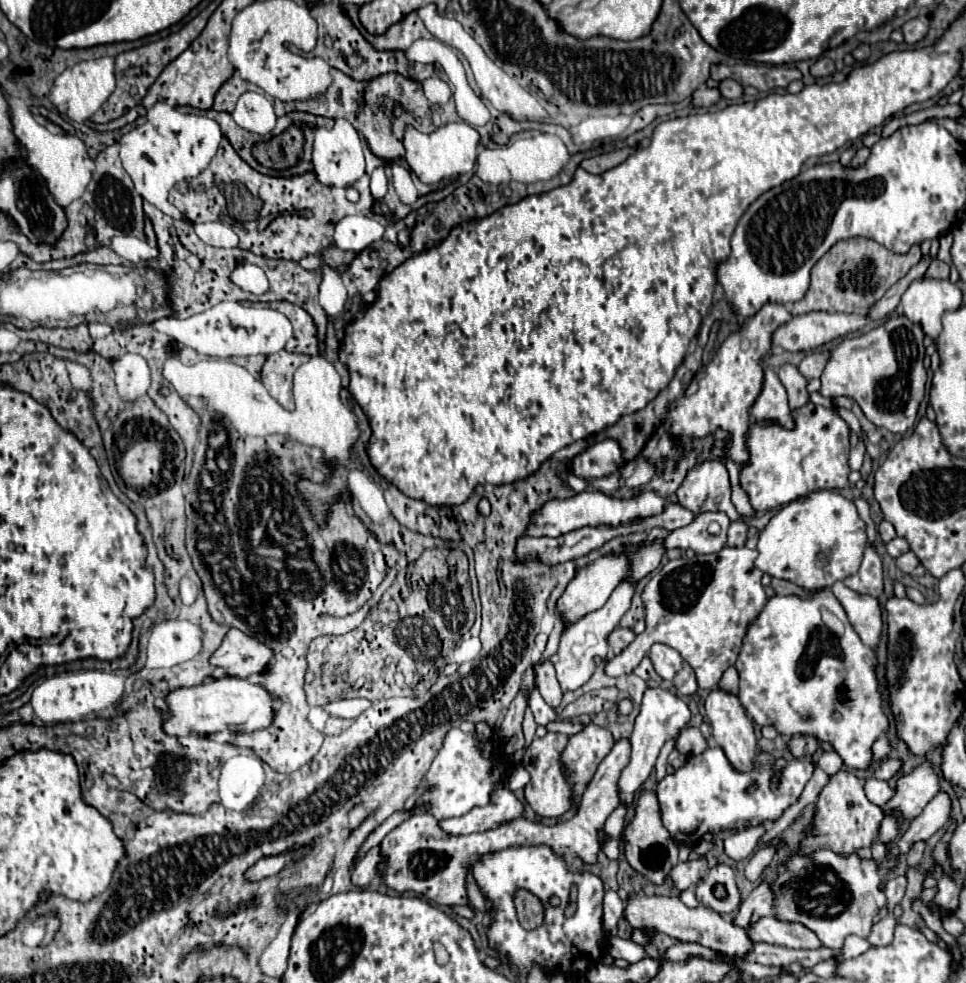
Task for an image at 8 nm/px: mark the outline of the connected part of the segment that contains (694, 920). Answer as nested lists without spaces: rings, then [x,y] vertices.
[[[639,891],[637,895],[629,897],[623,915],[633,929],[643,929],[643,931],[651,931],[651,933],[659,931],[669,937],[675,937],[677,941],[699,943],[703,947],[721,951],[729,957],[743,957],[753,947],[751,937],[747,935],[747,929],[735,927],[731,921],[725,921],[719,913],[715,913],[711,909],[705,909],[705,907],[689,909],[681,903],[679,897],[647,897],[643,891]]]

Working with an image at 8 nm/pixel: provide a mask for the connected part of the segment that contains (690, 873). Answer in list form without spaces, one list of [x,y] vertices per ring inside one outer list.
[[[699,859],[699,861],[685,861],[685,863],[675,865],[669,877],[673,879],[675,889],[681,893],[689,887],[695,887],[703,879],[705,873],[707,873],[707,861]]]

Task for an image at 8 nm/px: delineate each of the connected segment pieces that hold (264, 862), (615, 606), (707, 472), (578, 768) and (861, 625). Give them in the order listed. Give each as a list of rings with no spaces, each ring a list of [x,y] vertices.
[[[291,851],[285,853],[285,855],[277,855],[277,857],[265,857],[261,861],[257,861],[249,871],[247,871],[247,877],[251,881],[257,881],[257,879],[263,879],[263,877],[269,877],[269,875],[275,875],[279,873],[291,859]]]
[[[619,583],[615,587],[615,591],[611,593],[611,597],[607,599],[607,603],[599,609],[599,611],[591,611],[587,613],[583,619],[579,619],[577,623],[573,623],[561,637],[561,645],[559,645],[559,661],[555,663],[555,671],[557,671],[557,679],[561,683],[563,691],[575,691],[581,685],[585,685],[591,675],[597,669],[597,659],[605,659],[607,657],[607,649],[609,649],[609,635],[611,631],[619,625],[621,617],[627,613],[629,605],[631,605],[631,597],[633,597],[633,585],[631,583]]]
[[[709,461],[709,463],[701,463],[701,465],[693,467],[693,469],[687,473],[683,485],[679,487],[677,499],[679,499],[679,505],[689,509],[695,514],[717,511],[727,513],[731,521],[745,519],[749,525],[757,527],[759,531],[767,525],[767,521],[769,521],[771,515],[773,515],[771,511],[765,511],[765,513],[761,513],[761,517],[747,519],[747,517],[743,517],[743,515],[739,515],[739,513],[735,511],[735,507],[733,507],[733,503],[731,503],[731,483],[729,483],[729,473],[727,473],[727,469],[725,469],[725,465],[723,465],[721,461]]]
[[[587,725],[581,733],[571,735],[567,749],[563,751],[563,765],[569,769],[569,783],[573,785],[575,803],[583,795],[587,783],[597,771],[597,765],[605,759],[605,755],[613,747],[613,735],[599,725]]]
[[[835,583],[831,591],[841,601],[851,625],[855,627],[863,643],[869,647],[879,647],[881,631],[883,631],[883,617],[881,617],[879,601],[875,597],[855,593],[847,589],[843,583]]]

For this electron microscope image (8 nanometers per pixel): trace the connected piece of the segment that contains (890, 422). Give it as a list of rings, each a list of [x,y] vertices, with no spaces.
[[[893,317],[861,337],[845,339],[831,351],[831,359],[823,369],[821,395],[851,397],[873,425],[885,427],[891,433],[905,433],[915,425],[919,405],[925,399],[923,337],[925,333],[919,325],[907,317]]]

